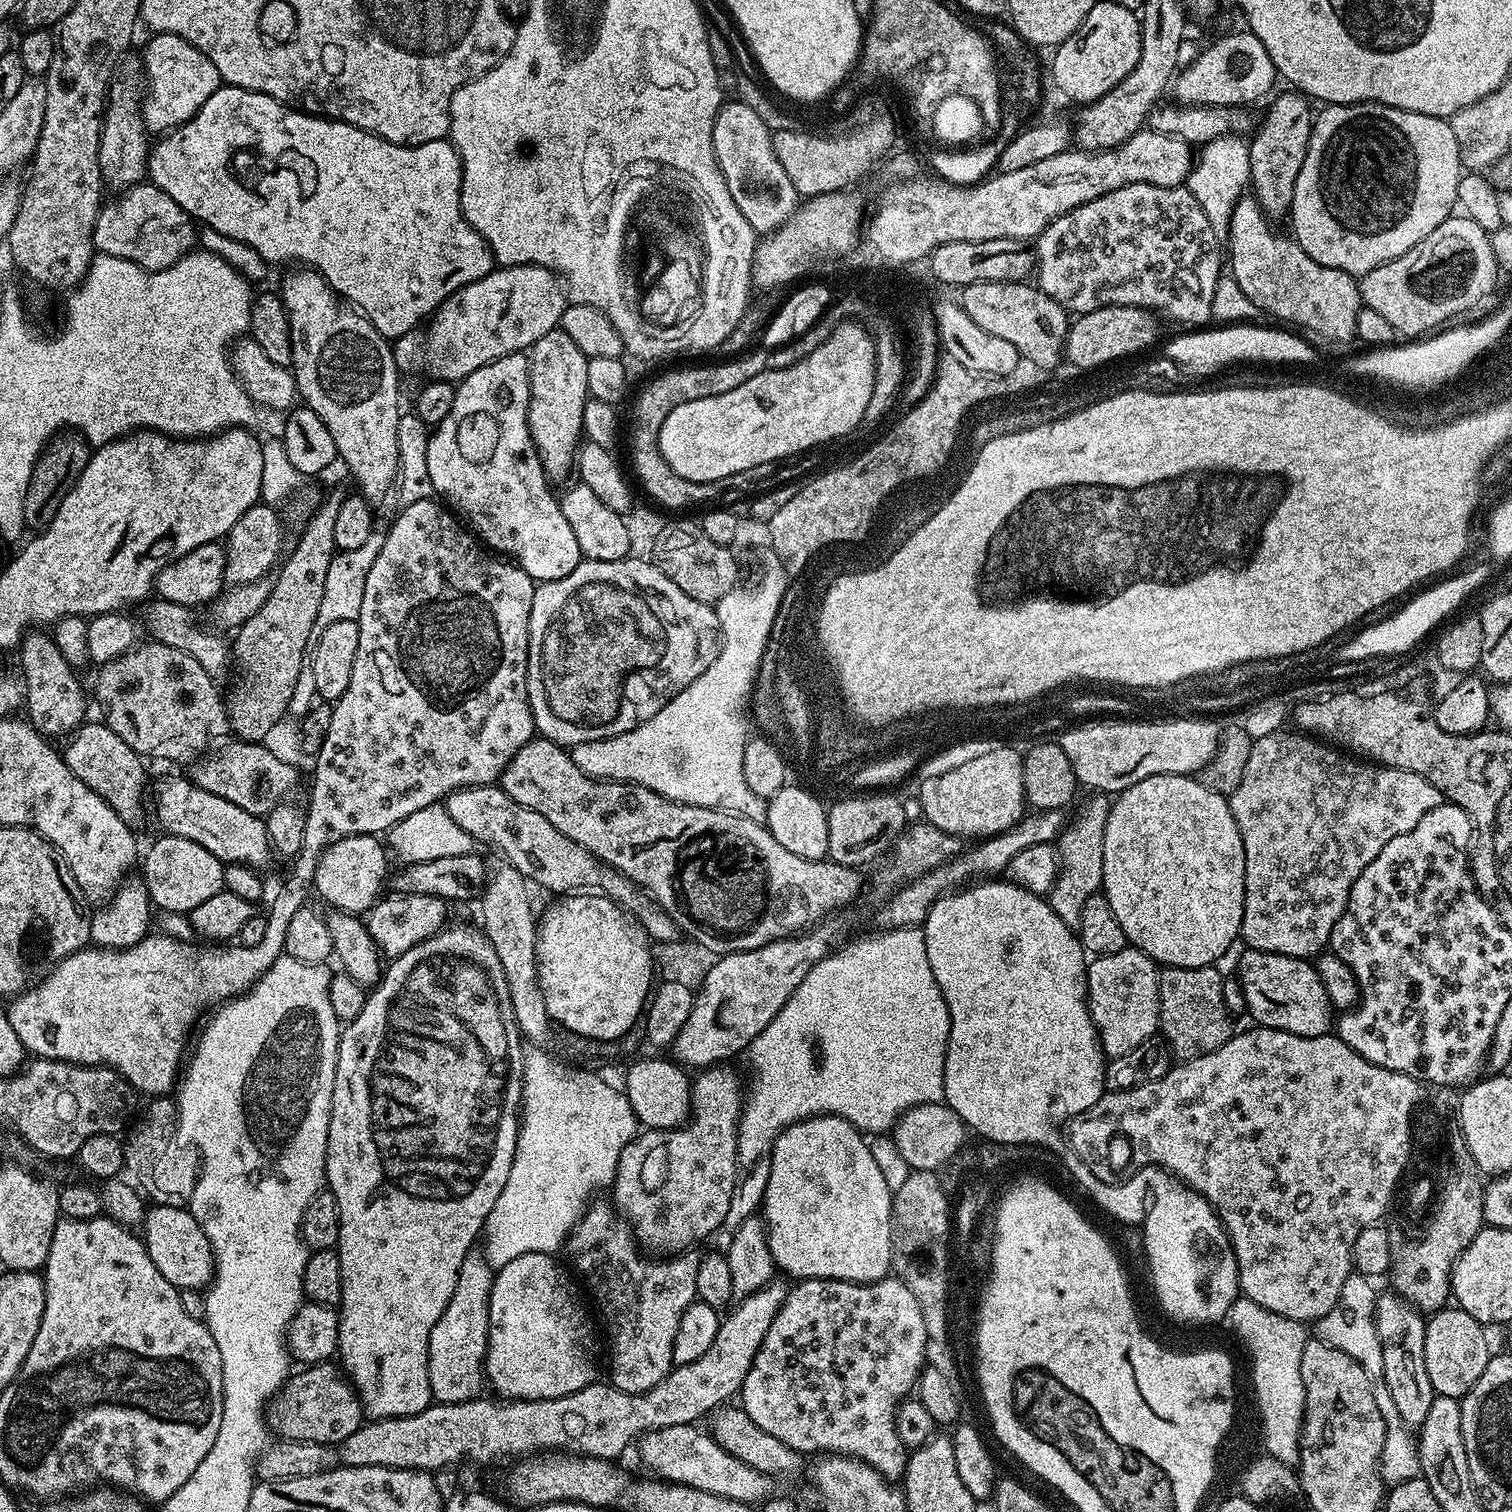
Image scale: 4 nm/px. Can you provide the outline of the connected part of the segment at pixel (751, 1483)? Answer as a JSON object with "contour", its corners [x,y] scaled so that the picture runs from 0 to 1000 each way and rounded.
{"contour":[[[460,942],[438,943],[427,947],[422,953],[423,966],[429,971],[432,977],[442,981],[456,983],[459,985],[467,985],[478,991],[487,992],[491,995],[502,995],[511,989],[511,977],[493,970],[485,962],[478,959],[468,946]]]}

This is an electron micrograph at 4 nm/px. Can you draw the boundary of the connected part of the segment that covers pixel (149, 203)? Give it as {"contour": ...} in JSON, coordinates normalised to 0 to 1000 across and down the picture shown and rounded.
{"contour":[[[100,120],[81,125],[77,132],[67,134],[61,150],[61,163],[64,167],[89,173],[98,180],[110,179],[131,161],[131,151],[112,128]]]}

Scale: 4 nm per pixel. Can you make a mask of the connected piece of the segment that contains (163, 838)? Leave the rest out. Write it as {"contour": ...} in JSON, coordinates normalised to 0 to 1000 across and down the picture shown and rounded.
{"contour":[[[110,552],[104,552],[104,556],[98,561],[98,564],[95,564],[94,574],[95,571],[95,577],[94,581],[98,594],[104,601],[106,601],[108,604],[124,604],[128,602],[128,599],[132,599],[133,597],[137,597],[141,591],[148,589],[148,571],[139,562],[134,560],[131,560],[131,557],[126,557],[126,554],[120,553],[112,553]]]}

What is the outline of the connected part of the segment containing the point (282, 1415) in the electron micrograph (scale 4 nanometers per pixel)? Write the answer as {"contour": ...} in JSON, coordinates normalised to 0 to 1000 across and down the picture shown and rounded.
{"contour":[[[215,901],[213,902],[204,902],[196,909],[191,909],[186,917],[185,921],[177,927],[176,929],[176,941],[183,950],[189,952],[204,952],[211,955],[218,955],[224,956],[234,946],[237,946],[238,942],[241,941],[242,935],[238,923],[233,917],[233,913],[222,901]]]}

